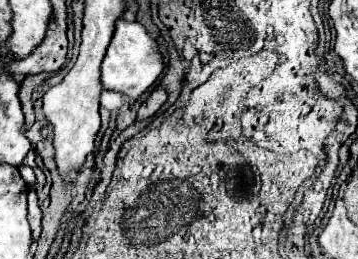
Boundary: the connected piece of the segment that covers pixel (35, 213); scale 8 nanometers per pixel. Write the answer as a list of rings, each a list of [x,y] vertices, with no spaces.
[[[29,191],[29,225],[31,225],[31,241],[37,241],[41,233],[41,209],[37,205],[35,191]]]

